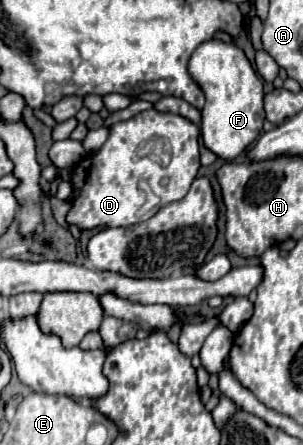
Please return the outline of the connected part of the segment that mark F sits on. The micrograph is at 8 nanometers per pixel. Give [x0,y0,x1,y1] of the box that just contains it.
[187,39,263,159]

